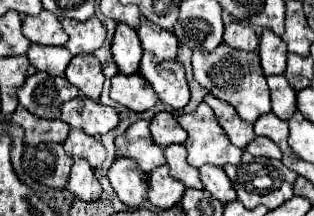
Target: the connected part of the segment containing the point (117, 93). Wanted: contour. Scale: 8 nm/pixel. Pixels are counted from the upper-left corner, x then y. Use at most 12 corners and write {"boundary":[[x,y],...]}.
{"boundary":[[114,75],[110,97],[136,113],[158,103],[140,75]]}

